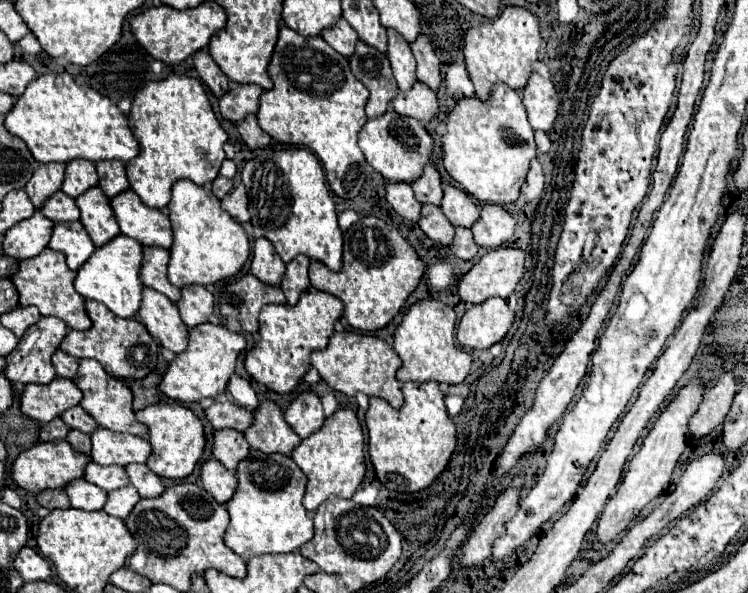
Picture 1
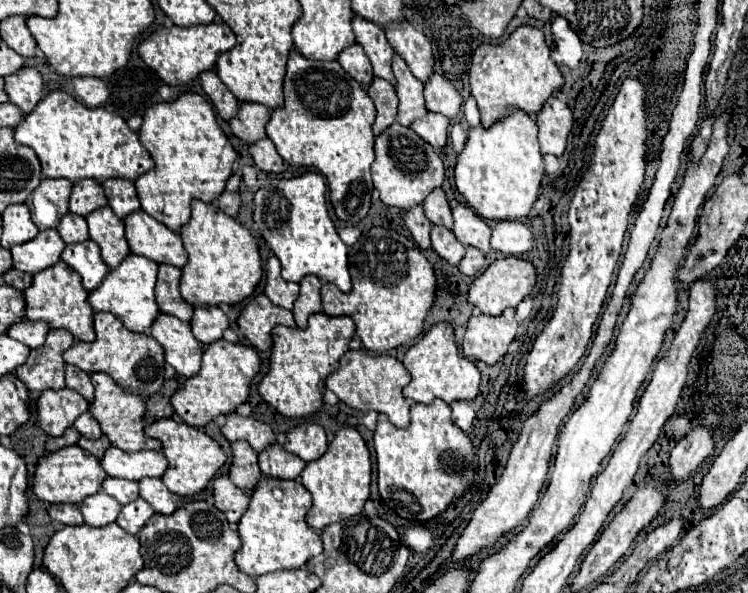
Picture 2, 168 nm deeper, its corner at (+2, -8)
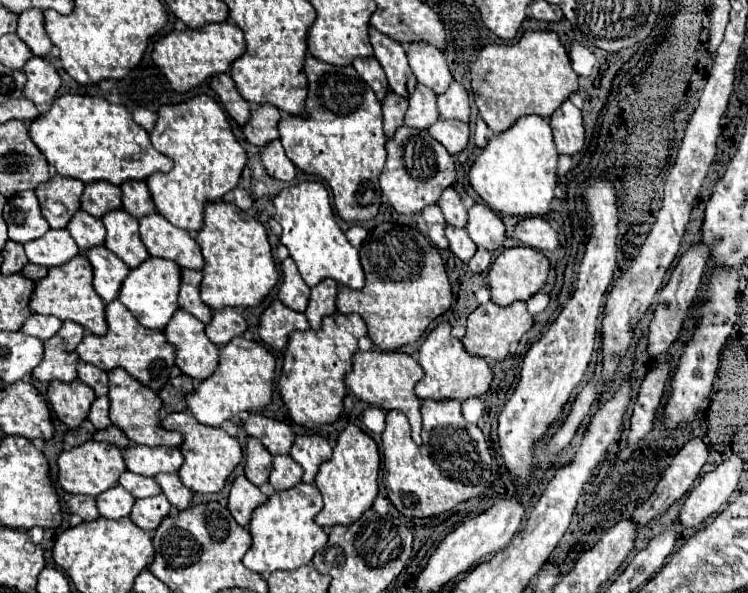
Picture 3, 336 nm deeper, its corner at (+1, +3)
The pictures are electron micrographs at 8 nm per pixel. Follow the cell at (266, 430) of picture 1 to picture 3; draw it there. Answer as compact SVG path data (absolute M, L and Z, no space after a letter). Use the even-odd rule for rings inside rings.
M273 455L273 467L269 475L269 483L275 491L289 489L291 485L297 485L303 477L303 469L299 463L291 459L291 455Z

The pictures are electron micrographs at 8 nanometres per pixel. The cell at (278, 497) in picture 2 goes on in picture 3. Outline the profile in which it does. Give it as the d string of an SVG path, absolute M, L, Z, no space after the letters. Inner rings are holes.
M297 483L291 489L275 491L251 515L249 533L253 537L253 543L243 557L243 565L267 577L277 569L297 569L301 565L311 563L313 555L327 543L327 533L313 521L321 507L321 493L315 485Z

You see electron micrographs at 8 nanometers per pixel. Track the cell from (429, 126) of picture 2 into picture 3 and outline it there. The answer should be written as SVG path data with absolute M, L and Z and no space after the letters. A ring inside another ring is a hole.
M437 119L427 131L451 155L457 155L459 151L463 151L469 141L469 125L459 119Z

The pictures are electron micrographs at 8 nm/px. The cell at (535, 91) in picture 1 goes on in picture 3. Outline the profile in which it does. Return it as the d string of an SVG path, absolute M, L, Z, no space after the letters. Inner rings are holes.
M569 99L563 101L563 105L551 115L549 125L553 129L553 141L559 153L575 155L583 147L585 129L581 111Z

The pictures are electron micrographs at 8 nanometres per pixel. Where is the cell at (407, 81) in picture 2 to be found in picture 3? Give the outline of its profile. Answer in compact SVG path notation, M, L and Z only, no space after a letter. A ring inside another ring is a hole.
M417 83L415 91L409 97L409 109L403 117L403 123L413 129L427 129L427 125L435 123L439 119L435 97L437 95L431 93L431 89Z

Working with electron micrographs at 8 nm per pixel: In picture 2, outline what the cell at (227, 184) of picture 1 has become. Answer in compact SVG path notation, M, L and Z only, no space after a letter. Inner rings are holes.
M222 192L222 196L218 198L218 208L228 214L228 216L236 216L240 210L240 196L234 192Z

